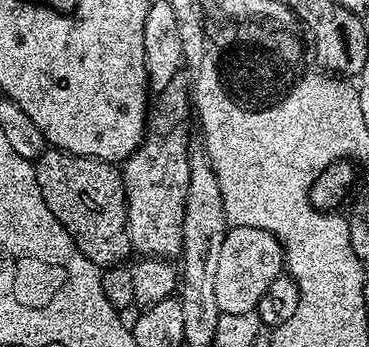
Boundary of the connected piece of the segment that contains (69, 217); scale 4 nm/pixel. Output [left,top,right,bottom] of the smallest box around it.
[33,147,132,270]

